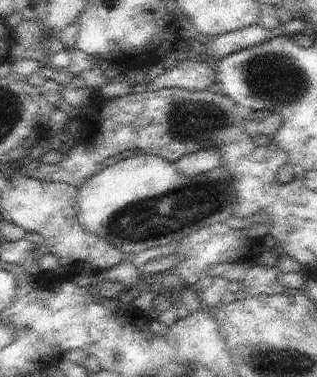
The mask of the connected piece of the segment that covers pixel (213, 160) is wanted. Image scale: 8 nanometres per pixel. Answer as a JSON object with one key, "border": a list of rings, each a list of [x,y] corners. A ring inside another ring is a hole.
{"border":[[[219,145],[202,147],[200,150],[184,154],[176,163],[178,171],[187,178],[211,172],[220,165],[222,159]]]}

